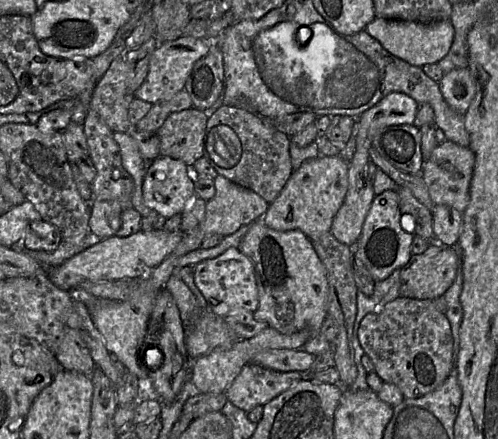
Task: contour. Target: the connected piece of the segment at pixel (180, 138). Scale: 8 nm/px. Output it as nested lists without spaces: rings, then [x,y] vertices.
[[[194,107],[168,116],[156,131],[160,139],[160,156],[183,161],[190,169],[204,154],[207,115]]]

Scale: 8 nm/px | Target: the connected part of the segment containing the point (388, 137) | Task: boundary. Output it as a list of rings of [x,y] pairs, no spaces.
[[[395,125],[380,129],[371,146],[391,165],[409,174],[421,175],[424,164],[421,133],[414,125]]]

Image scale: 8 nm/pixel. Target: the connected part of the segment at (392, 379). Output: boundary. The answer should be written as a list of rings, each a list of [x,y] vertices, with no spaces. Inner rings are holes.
[[[398,297],[386,304],[383,308],[380,308],[378,311],[367,314],[362,319],[358,329],[358,339],[361,347],[364,350],[364,353],[368,355],[372,360],[376,374],[381,378],[383,382],[396,385],[401,391],[404,399],[419,398],[435,390],[446,380],[452,369],[453,338],[450,324],[445,314],[436,307],[435,301]]]

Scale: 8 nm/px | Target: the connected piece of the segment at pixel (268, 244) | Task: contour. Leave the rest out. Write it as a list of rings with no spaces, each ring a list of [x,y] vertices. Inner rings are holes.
[[[257,220],[250,224],[238,249],[252,261],[255,269],[259,305],[253,313],[254,318],[282,334],[308,328],[312,337],[302,349],[314,356],[327,351],[330,342],[319,333],[327,316],[328,281],[312,241],[299,230],[276,231]]]

